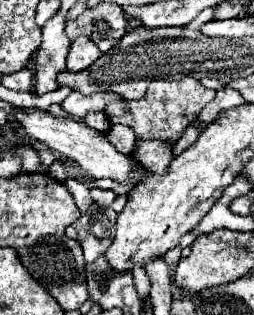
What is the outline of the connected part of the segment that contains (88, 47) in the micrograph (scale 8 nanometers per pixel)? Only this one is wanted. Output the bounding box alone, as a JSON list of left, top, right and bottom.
[68,36,100,72]

